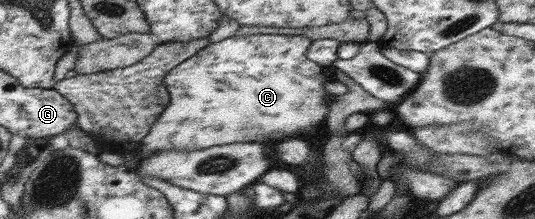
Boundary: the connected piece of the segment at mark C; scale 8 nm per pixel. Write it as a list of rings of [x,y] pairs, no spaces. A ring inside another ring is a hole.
[[[264,34],[233,36],[203,49],[165,77],[163,83],[173,97],[170,97],[170,103],[165,107],[163,116],[157,120],[157,125],[153,126],[149,136],[143,139],[139,155],[145,160],[157,153],[173,149],[195,152],[231,145],[233,141],[271,141],[297,135],[323,123],[329,115],[330,104],[335,100],[335,96],[325,90],[325,83],[329,81],[327,71],[308,57],[312,43],[307,37],[297,35]]]

